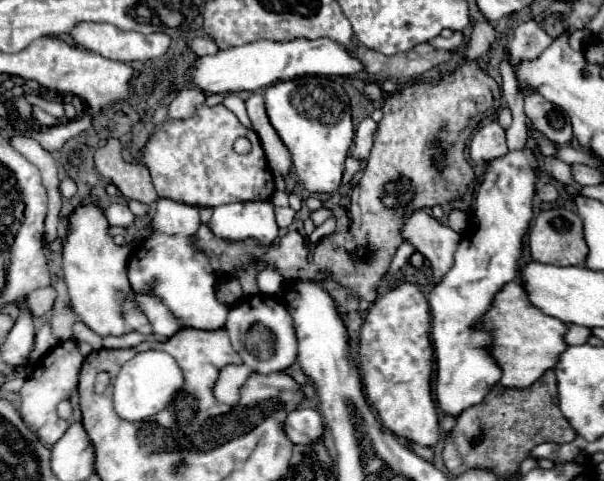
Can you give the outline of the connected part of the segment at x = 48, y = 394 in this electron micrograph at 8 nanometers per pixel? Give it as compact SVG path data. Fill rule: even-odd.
M66 341L58 347L54 347L50 353L46 353L34 373L30 375L30 379L24 383L22 391L20 391L20 417L24 419L24 423L28 425L28 429L32 429L32 433L36 433L36 437L44 443L44 445L54 445L66 431L68 431L68 421L60 419L56 413L56 405L62 399L68 399L70 391L78 385L78 375L80 375L80 367L82 367L84 357L78 351L78 343Z

